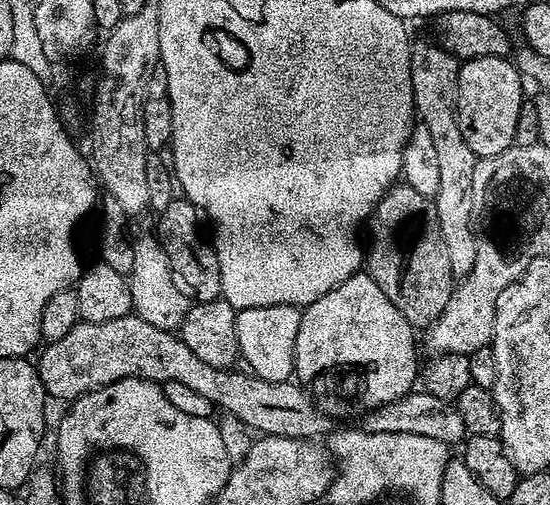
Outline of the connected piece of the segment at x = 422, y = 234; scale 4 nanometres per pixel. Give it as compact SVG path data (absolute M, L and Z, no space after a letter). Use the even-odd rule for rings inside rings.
M406 183L396 184L387 190L387 194L375 205L365 225L365 233L371 236L371 242L365 245L365 271L389 295L389 303L405 315L405 319L416 331L426 330L438 319L441 311L445 311L445 303L449 303L451 292L455 289L457 278L449 267L449 251L445 251L445 243L439 234L437 211L432 198L413 191Z

